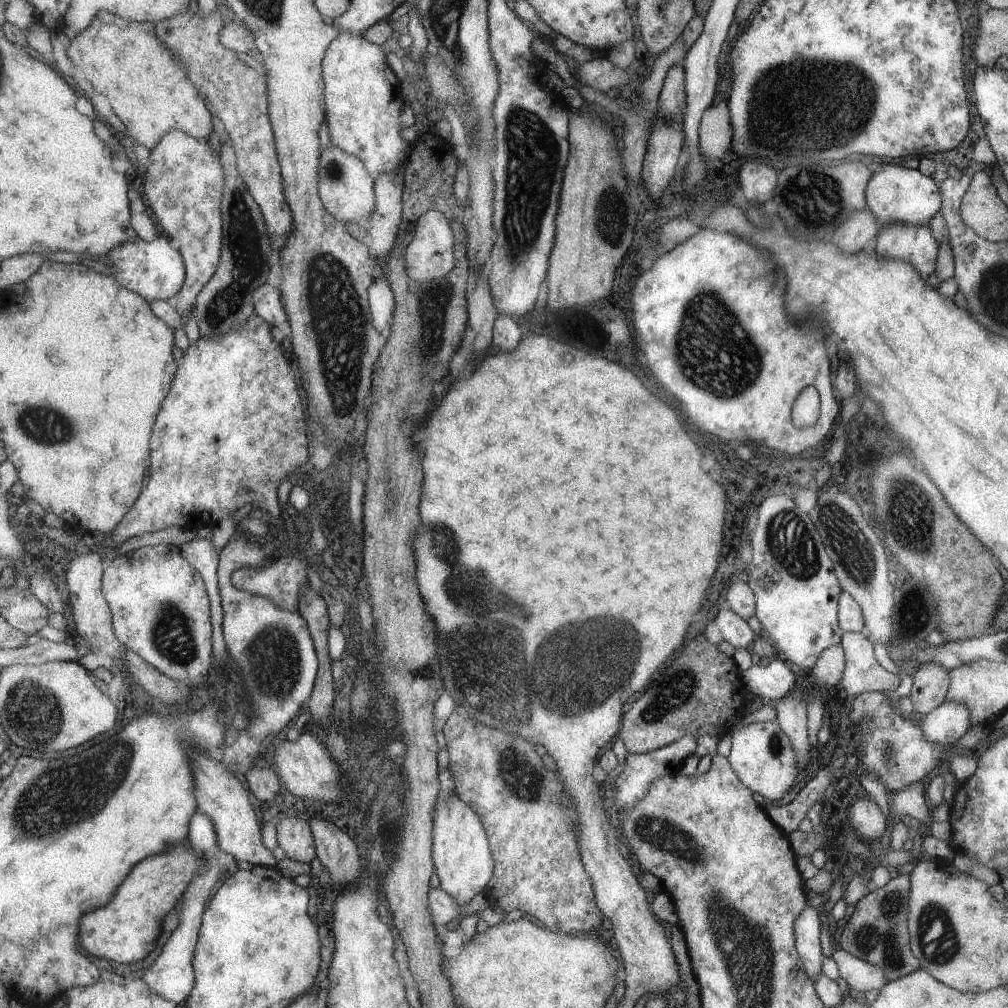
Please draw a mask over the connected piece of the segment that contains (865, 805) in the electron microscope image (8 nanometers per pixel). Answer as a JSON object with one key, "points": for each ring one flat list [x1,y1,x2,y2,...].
{"points":[[867,795,854,799,847,809,847,816,851,831,862,840,873,842,885,832,885,816,873,802,869,802]]}

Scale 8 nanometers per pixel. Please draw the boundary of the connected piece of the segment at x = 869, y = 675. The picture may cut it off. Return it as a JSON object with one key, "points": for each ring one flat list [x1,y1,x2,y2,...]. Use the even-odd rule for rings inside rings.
{"points":[[843,632,840,647,844,652,841,686,851,696,879,691,891,693,899,686,895,672,883,669,873,653,873,645,864,632]]}

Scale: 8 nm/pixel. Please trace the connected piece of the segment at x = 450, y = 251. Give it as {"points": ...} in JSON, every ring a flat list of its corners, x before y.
{"points":[[427,209,417,217,412,239,404,250,404,266,410,279,414,281,428,281,440,279,448,274,455,264,454,260,454,236,452,228,449,228,448,220,443,213]]}

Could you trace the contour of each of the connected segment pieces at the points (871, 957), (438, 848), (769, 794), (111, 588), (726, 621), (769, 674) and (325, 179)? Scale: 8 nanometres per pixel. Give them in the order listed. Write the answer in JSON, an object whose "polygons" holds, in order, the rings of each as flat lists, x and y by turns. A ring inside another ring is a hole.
{"polygons":[[[906,875,895,876,881,887,872,888,854,904,841,934,839,946,847,954,878,966,886,974,886,982,908,975,920,968,919,961,911,951,908,935,908,892,911,881]],[[457,795,438,796,436,812,433,815,433,866,438,878,438,888,446,892,460,906,465,907,475,894,488,886,492,878,491,849,483,825,476,812]],[[775,719,747,725,740,725,740,722,737,722,729,730,729,734,732,736,732,741,726,759,744,785,763,798,771,800,780,799,787,790,791,789,791,784,797,774,796,754,793,744,790,743,783,729,779,728]],[[153,547,132,548,108,563,104,572,104,595,114,616,117,638,162,673,185,681,193,689,207,682,213,654,213,623,211,599,204,576,182,555,169,550,165,554,151,552]],[[725,606,718,610,715,624,724,640,735,649,749,647,755,637,747,621]],[[780,658,769,662,766,666,753,664,744,670,742,675,745,690,765,703,782,699,798,686,799,680]],[[331,145,322,150,320,156,320,195,326,209,342,223,352,222,355,218,365,218,374,209,373,180,363,168,363,161,348,155,341,148]]]}

